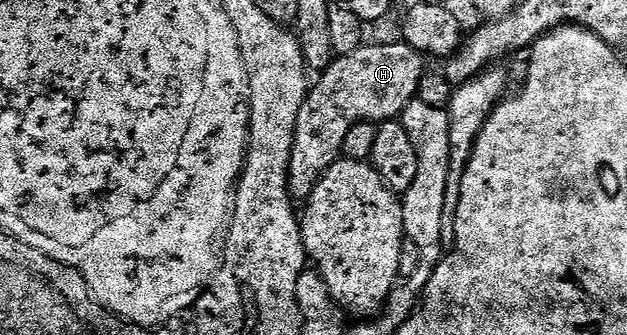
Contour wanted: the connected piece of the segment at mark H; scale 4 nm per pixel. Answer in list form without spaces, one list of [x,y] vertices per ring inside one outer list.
[[[403,40],[389,42],[386,46],[363,44],[355,52],[334,57],[333,63],[320,71],[321,78],[312,83],[303,108],[299,108],[299,120],[295,126],[295,140],[291,164],[289,165],[289,192],[297,200],[308,200],[316,188],[317,181],[342,157],[343,140],[356,122],[376,122],[378,124],[400,119],[401,114],[422,92],[421,81],[425,78],[426,55]]]

